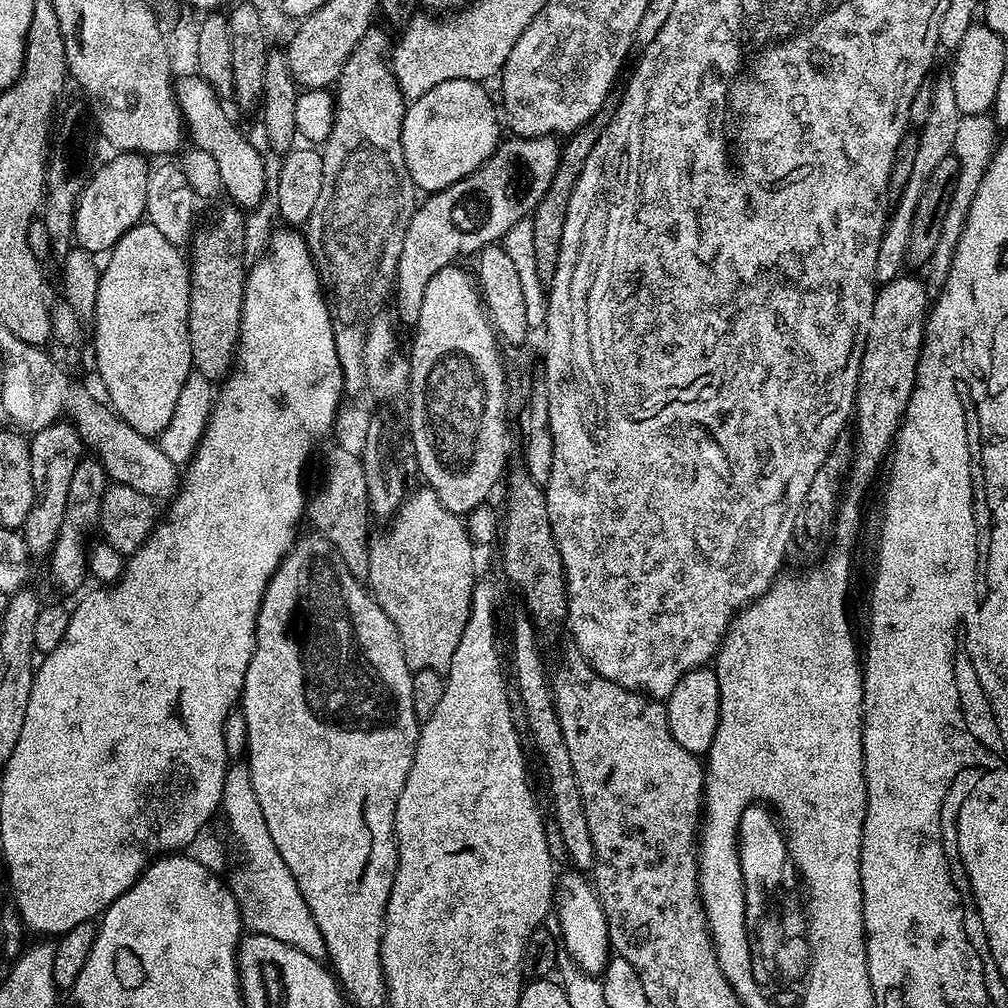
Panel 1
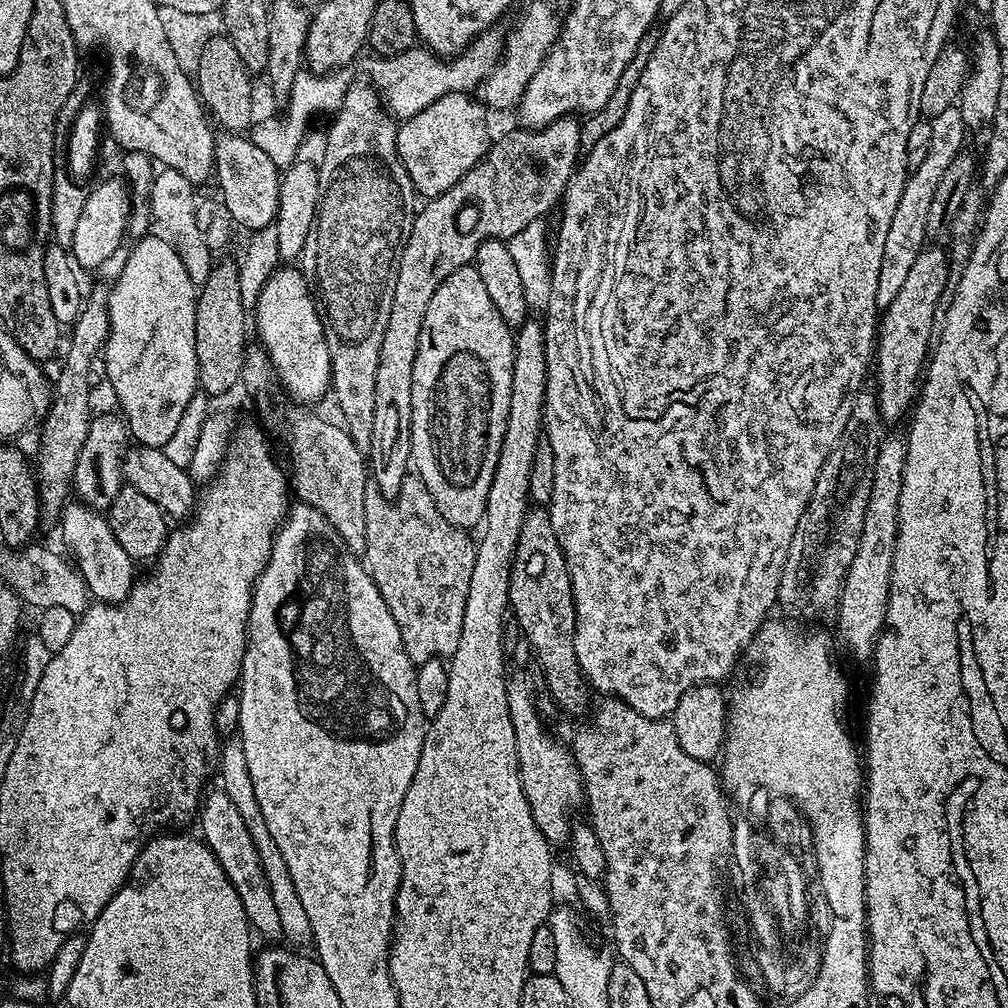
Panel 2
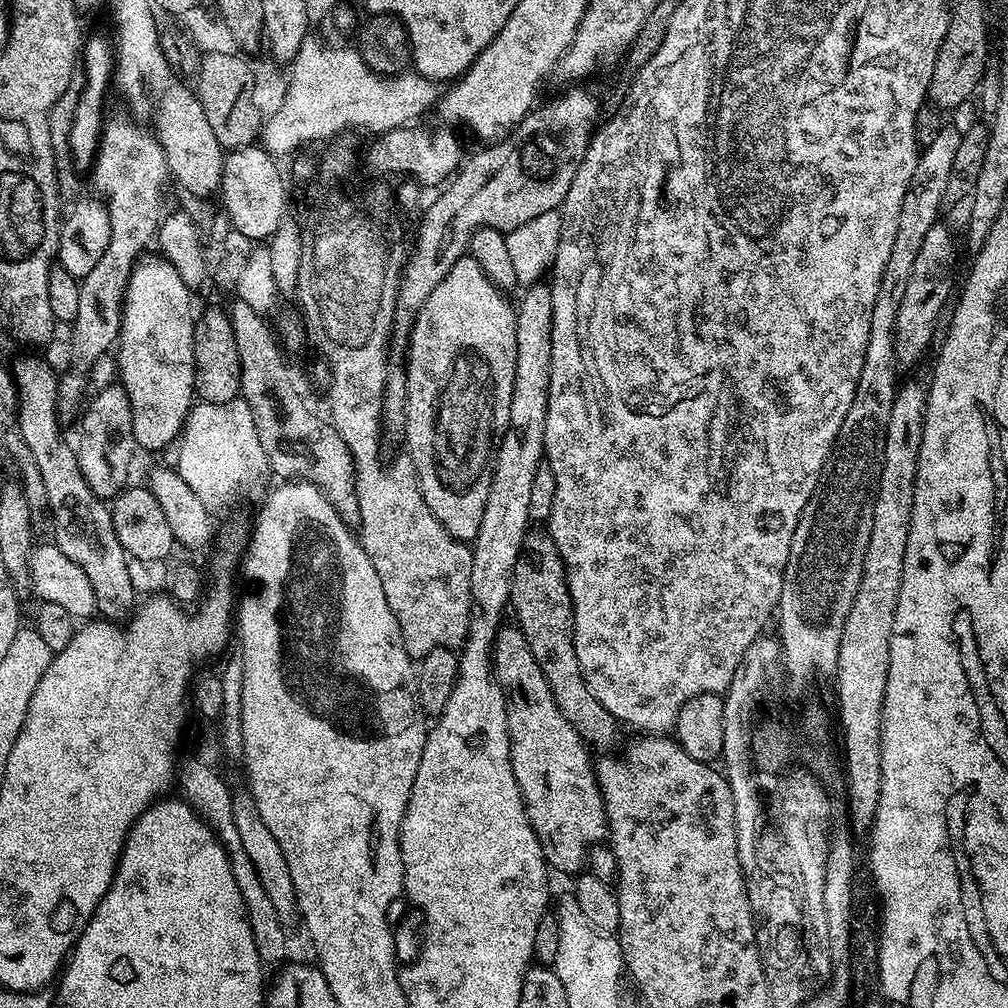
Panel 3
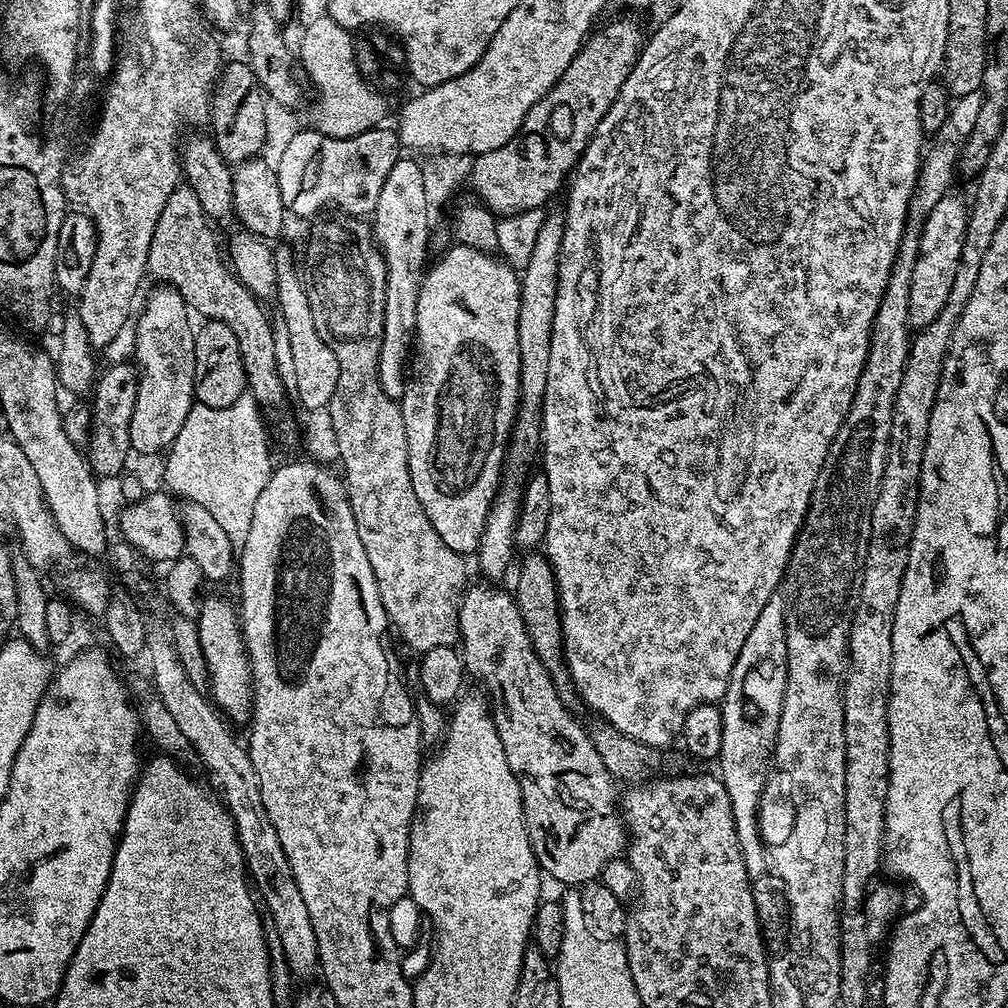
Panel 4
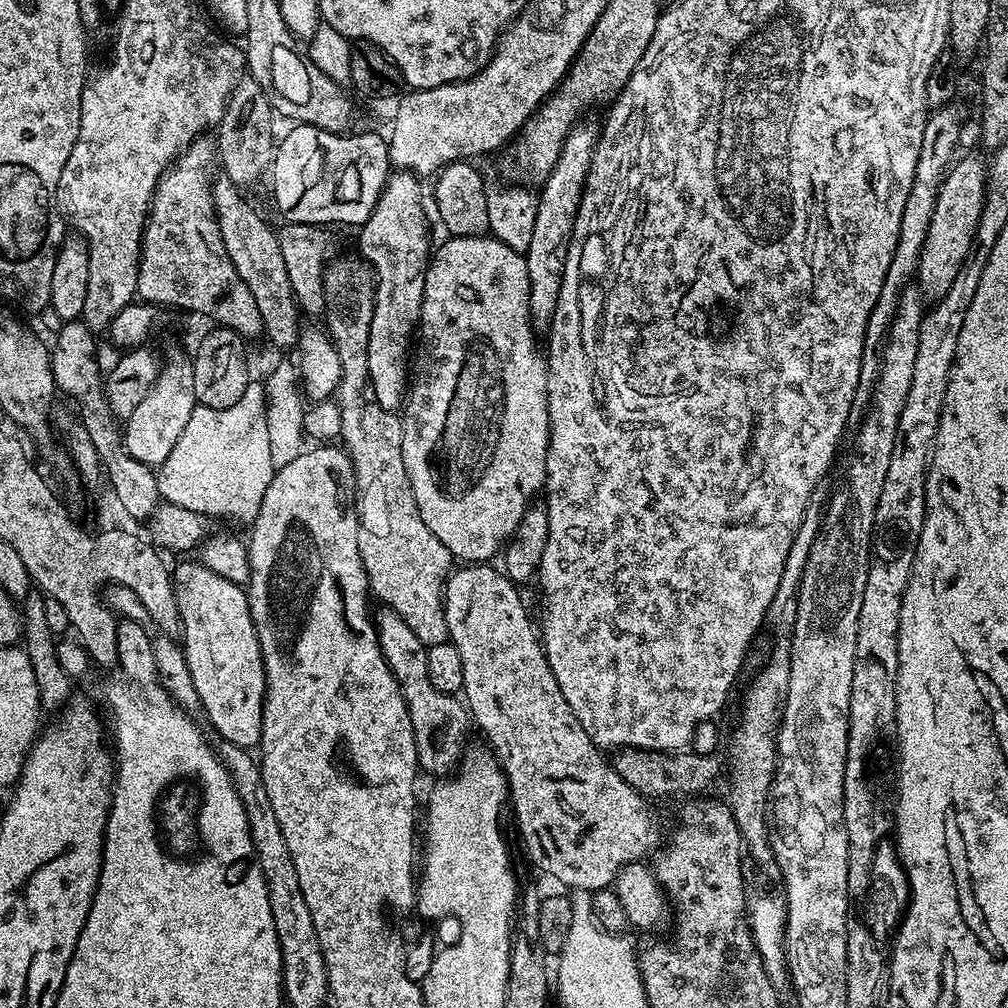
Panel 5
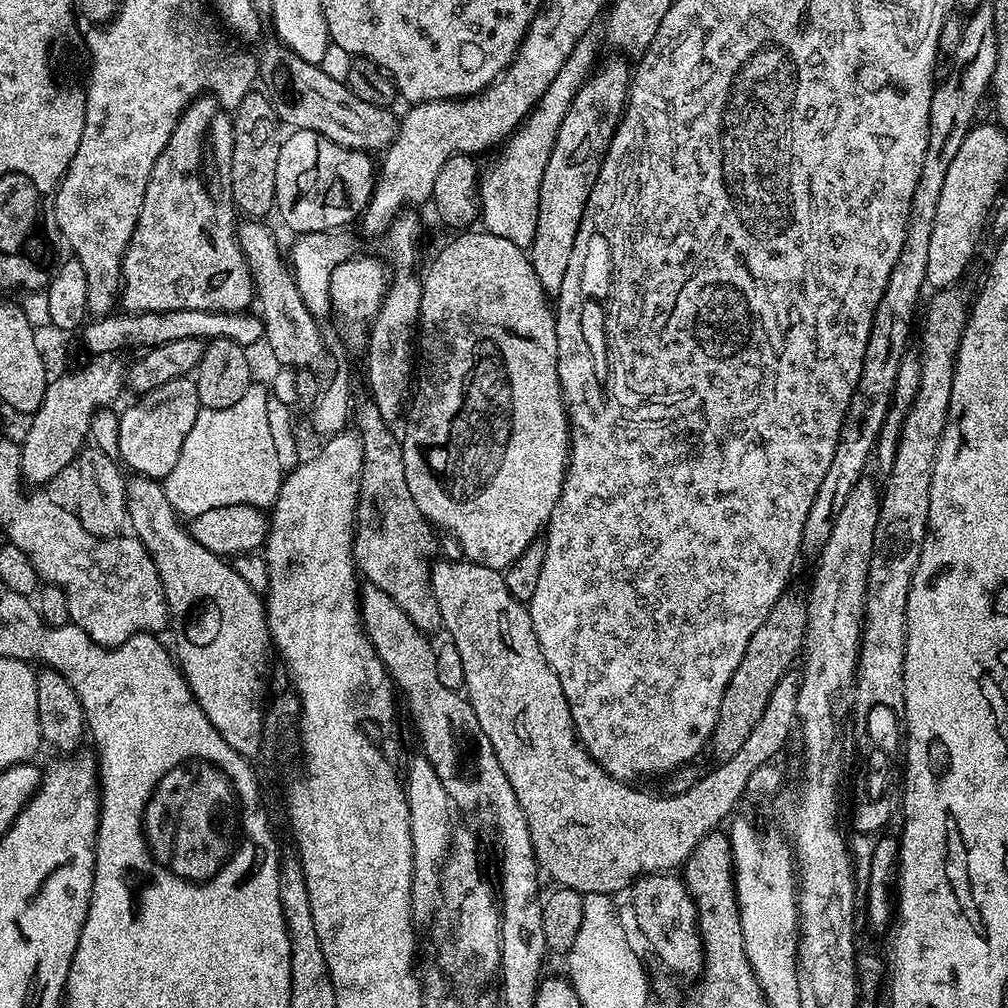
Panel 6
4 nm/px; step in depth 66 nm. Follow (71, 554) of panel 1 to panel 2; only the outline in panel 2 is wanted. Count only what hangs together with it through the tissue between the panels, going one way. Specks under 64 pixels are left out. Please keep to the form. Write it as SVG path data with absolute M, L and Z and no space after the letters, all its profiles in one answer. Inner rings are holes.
M108 412L105 416L93 415L91 417L86 442L82 442L82 450L78 454L78 466L74 466L72 475L75 499L97 510L108 509L126 484L124 454L130 440L128 423L124 421L123 415L113 412Z

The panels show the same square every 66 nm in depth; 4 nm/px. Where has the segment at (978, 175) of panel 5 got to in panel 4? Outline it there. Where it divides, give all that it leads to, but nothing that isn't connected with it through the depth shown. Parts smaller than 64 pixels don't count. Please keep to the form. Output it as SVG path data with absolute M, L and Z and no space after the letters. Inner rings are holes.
M949 194L934 206L930 218L924 222L918 258L914 262L914 274L910 282L910 324L923 330L942 314L946 298L950 298L950 286L954 286L954 273L958 270L958 258L962 258L962 242L968 225L969 205L957 194Z

